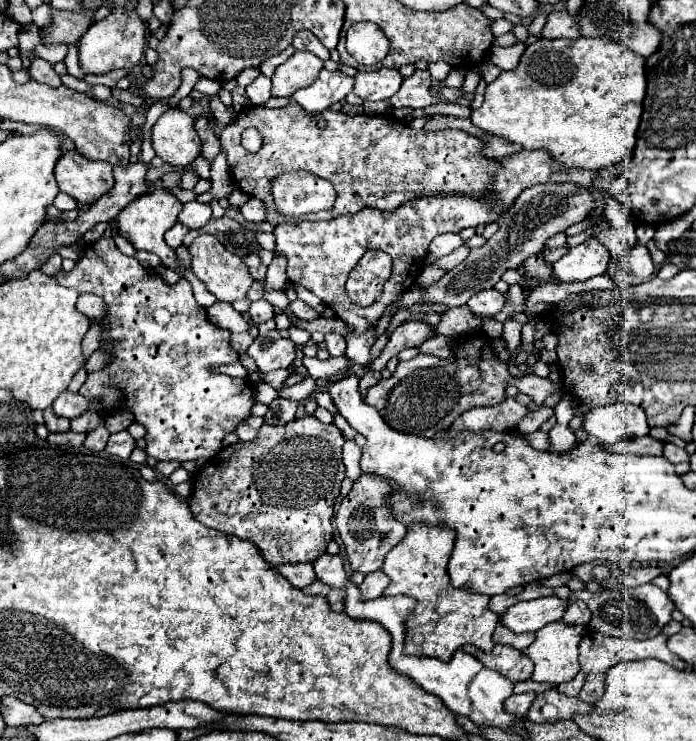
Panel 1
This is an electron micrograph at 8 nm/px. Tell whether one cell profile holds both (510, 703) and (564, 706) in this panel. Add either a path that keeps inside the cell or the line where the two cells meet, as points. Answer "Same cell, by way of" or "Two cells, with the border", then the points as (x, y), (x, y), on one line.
Two cells, with the border (525, 718), (532, 704), (534, 703), (537, 694)

